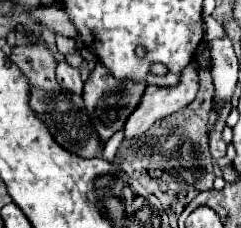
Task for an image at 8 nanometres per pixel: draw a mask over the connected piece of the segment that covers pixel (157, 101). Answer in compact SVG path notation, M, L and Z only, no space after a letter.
M195 63L183 71L179 83L175 87L155 87L149 85L141 105L131 113L131 117L125 123L125 137L135 139L143 135L153 121L165 119L173 115L175 111L187 107L199 91L199 71L195 71Z

